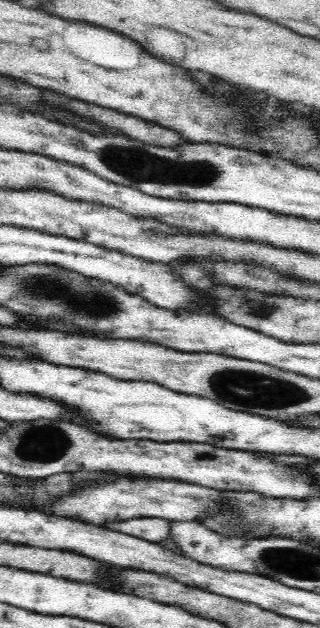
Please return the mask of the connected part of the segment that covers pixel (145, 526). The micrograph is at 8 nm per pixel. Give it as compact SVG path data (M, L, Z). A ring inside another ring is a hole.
M140 516L140 518L120 521L106 520L102 526L108 527L112 531L154 543L169 538L171 521L162 518L146 519Z

